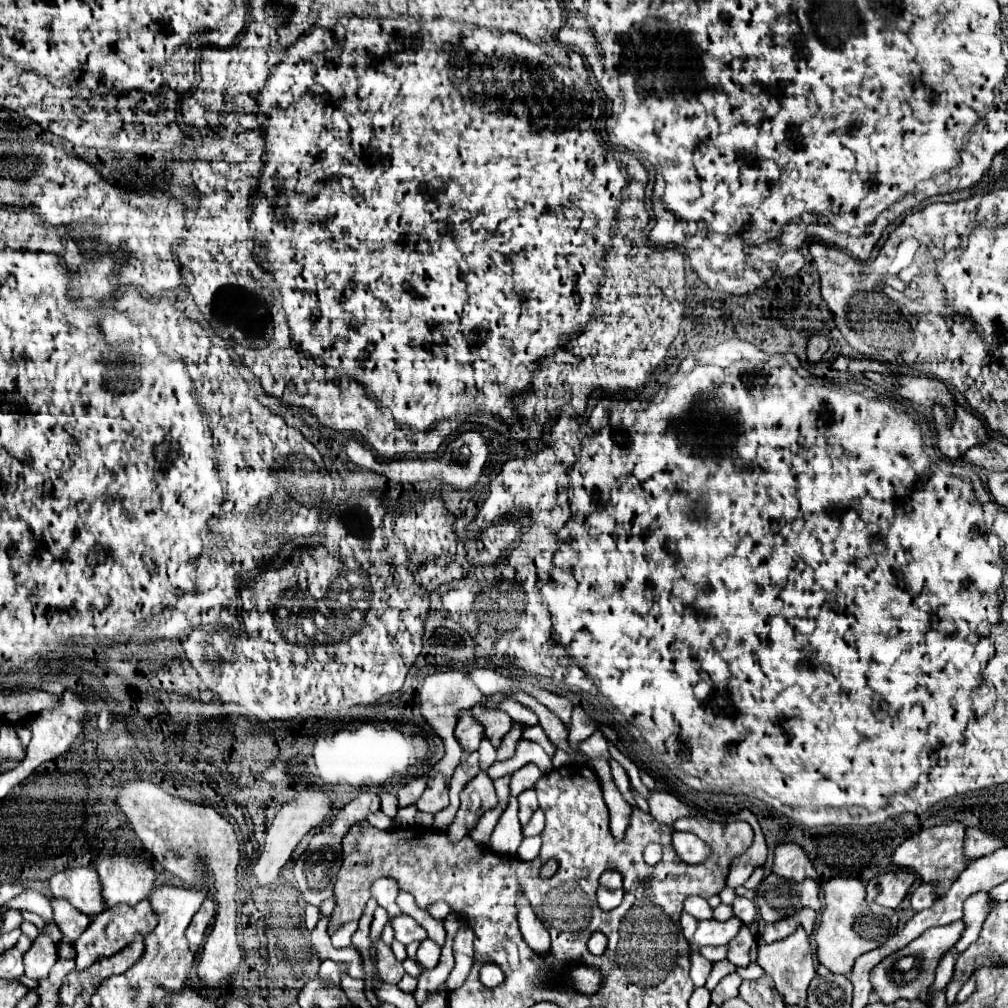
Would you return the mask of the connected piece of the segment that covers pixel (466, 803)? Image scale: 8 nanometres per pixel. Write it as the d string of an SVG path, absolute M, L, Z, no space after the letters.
M478 773L460 793L460 809L448 827L450 839L460 841L466 833L470 833L480 815L496 807L496 801L492 779L488 779L486 773Z

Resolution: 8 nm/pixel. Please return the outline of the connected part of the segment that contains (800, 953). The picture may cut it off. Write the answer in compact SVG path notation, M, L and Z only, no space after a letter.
M798 927L794 935L782 941L762 945L756 963L774 979L776 991L780 991L786 1005L806 1005L806 989L816 975L816 967L814 967L814 951L810 945L810 937L804 933L802 927Z

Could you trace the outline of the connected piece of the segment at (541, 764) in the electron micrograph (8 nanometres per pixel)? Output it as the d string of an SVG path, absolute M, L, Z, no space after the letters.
M520 739L520 743L516 745L516 755L506 761L506 775L514 773L516 769L524 767L526 763L538 765L538 769L542 773L550 773L554 769L550 757L544 753L544 749L538 743L528 741L528 739Z

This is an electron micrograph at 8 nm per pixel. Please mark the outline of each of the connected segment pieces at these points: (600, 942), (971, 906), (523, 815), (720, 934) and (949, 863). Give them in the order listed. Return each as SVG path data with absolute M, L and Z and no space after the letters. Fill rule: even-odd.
M592 933L588 939L588 949L594 955L602 955L606 951L606 935L604 933Z
M978 891L978 893L970 895L970 897L964 901L964 917L962 917L964 931L962 931L960 939L956 941L956 945L954 945L954 949L952 949L956 955L962 953L962 951L966 951L968 945L978 939L982 921L986 919L990 907L992 907L992 905L990 905L990 901L988 901L988 893L986 893L986 891Z
M522 791L518 795L518 803L520 803L520 823L526 825L532 817L532 813L538 809L538 801L536 801L536 793L534 791Z
M730 917L724 923L714 921L714 919L700 921L698 929L694 933L694 943L700 947L704 947L704 945L728 945L734 939L734 935L738 933L740 925L742 925L742 921L736 917Z
M952 821L940 827L930 827L920 831L918 835L912 835L902 845L898 845L892 851L892 863L902 869L910 869L920 875L922 883L930 883L936 889L936 899L944 897L944 891L948 891L948 885L956 881L960 871L968 867L974 859L968 859L964 853L964 823Z

